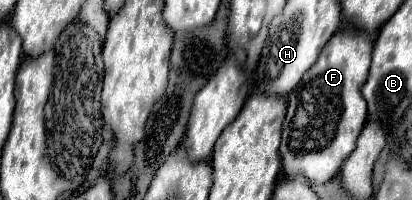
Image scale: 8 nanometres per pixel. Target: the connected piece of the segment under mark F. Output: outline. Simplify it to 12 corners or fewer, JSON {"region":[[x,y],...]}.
{"region":[[338,30],[286,98],[282,166],[324,184],[366,124],[372,38]]}

